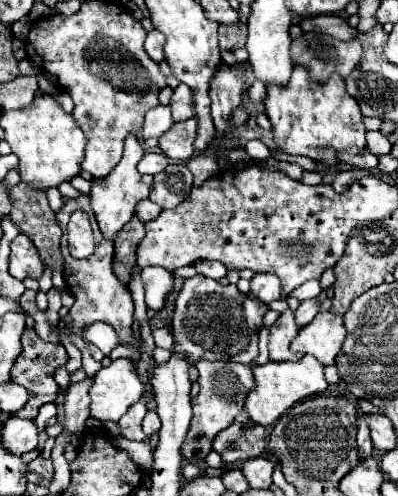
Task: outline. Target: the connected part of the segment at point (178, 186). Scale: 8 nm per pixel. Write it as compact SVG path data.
M183 162L169 164L163 172L155 174L149 200L159 204L161 208L175 208L189 198L193 188L191 184L193 176Z

